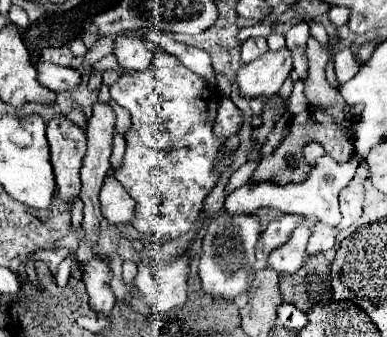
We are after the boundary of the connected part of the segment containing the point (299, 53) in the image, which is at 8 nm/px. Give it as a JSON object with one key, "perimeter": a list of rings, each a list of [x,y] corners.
{"perimeter":[[[305,21],[295,23],[295,25],[287,31],[285,39],[287,39],[287,47],[289,47],[289,51],[291,51],[293,59],[295,59],[295,73],[297,73],[301,79],[305,79],[305,73],[307,73],[305,43],[307,43],[307,39],[309,39],[309,25],[307,25]]]}

